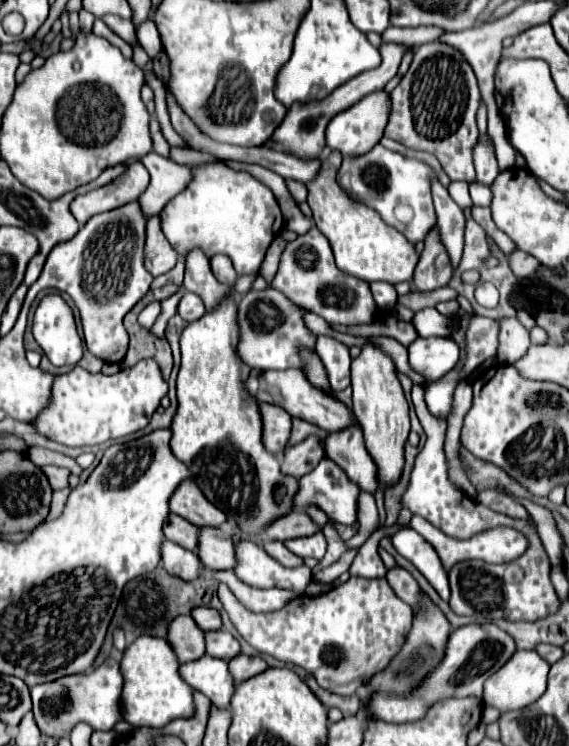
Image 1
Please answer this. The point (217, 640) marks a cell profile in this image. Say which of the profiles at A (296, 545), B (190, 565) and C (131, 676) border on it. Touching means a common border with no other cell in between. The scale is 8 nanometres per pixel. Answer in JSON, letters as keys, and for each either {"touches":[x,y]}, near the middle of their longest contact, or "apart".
{"A":"apart","B":"apart","C":"apart"}

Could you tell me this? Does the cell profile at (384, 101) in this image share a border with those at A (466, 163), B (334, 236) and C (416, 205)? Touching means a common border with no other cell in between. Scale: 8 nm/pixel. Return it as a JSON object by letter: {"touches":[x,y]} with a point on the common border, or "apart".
{"A":{"touches":[390,111]},"B":{"touches":[337,151]},"C":{"touches":[361,154]}}

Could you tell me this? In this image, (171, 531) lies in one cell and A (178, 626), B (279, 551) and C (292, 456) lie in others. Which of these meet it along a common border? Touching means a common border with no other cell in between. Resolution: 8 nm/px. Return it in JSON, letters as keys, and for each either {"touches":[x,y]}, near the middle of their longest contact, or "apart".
{"A":"apart","B":"apart","C":"apart"}

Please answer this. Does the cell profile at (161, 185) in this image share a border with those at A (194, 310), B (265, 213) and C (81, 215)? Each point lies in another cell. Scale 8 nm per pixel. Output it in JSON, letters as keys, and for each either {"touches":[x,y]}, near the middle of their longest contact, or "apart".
{"A":"apart","B":{"touches":[179,192]},"C":{"touches":[149,178]}}

